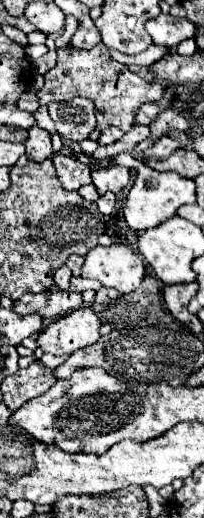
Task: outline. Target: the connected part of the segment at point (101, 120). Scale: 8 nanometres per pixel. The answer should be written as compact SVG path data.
M99 43L89 51L77 49L73 45L57 49L57 65L45 73L45 85L37 95L41 105L47 105L51 101L69 101L73 97L87 97L95 105L97 131L113 125L127 133L135 123L137 109L143 103L157 103L163 97L163 91L165 89L161 83L145 81L137 73L129 71L125 65L113 61L107 53L107 47Z

